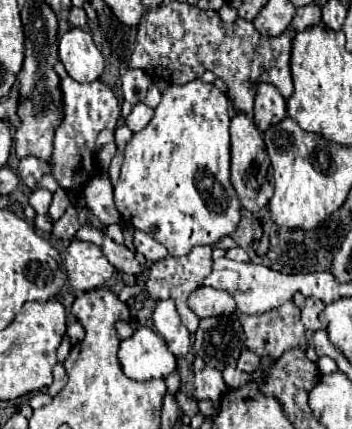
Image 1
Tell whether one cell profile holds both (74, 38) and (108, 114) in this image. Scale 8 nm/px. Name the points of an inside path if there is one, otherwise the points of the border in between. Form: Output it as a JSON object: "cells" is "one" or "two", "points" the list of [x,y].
{"cells":"two","points":[[68,76],[72,77],[73,79],[75,79],[75,81],[78,81],[79,83],[88,83],[100,80]]}

